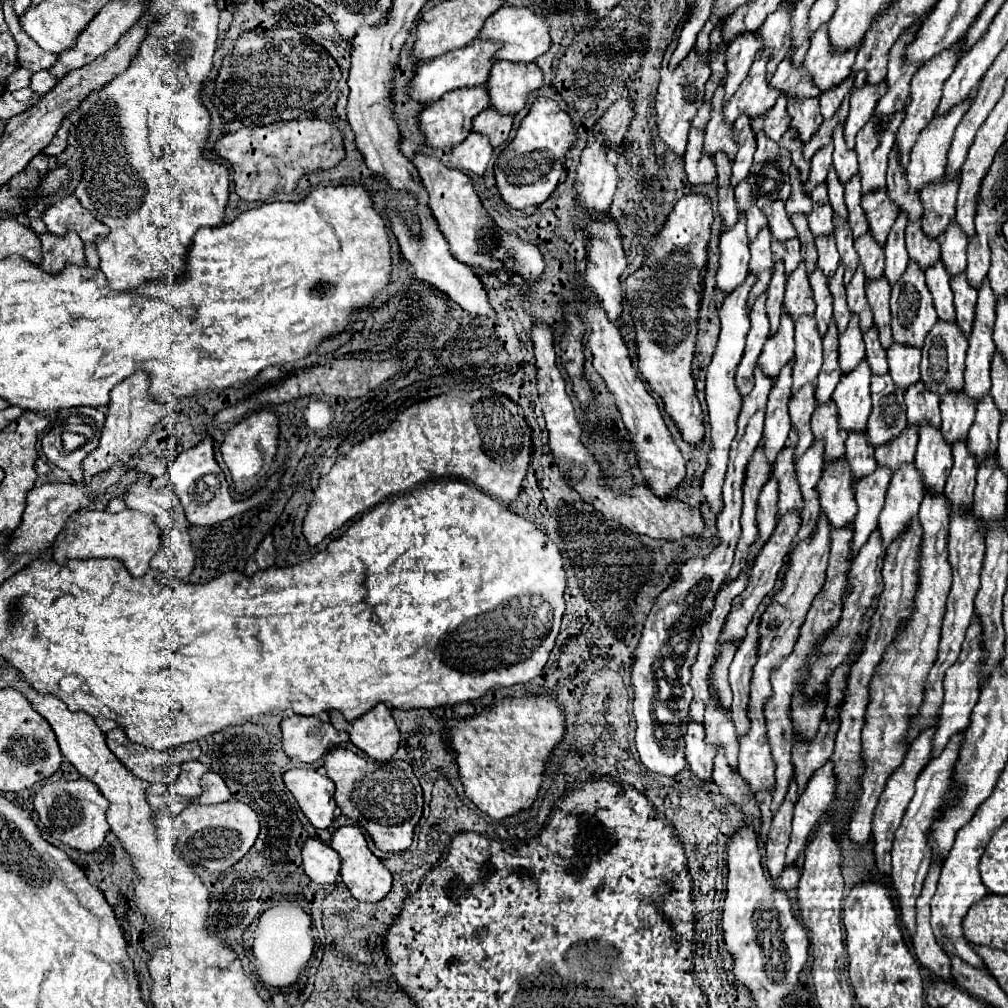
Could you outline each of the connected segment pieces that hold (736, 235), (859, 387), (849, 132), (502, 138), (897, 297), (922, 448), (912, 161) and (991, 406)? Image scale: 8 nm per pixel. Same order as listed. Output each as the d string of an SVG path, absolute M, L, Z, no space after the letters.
M739 215L735 227L725 229L721 233L721 265L717 271L717 285L727 295L745 281L747 265L749 265L749 241L745 231L745 215Z
M863 359L859 369L841 377L833 401L839 409L839 425L845 431L863 431L867 427L867 417L871 413L871 391L869 391L871 369Z
M883 81L883 85L863 85L859 89L853 89L851 93L851 109L849 109L849 117L845 121L845 141L847 145L855 145L855 133L859 133L859 129L863 129L863 125L871 119L871 113L875 111L875 105L879 101L879 97L883 97L883 93L887 93L887 83Z
M485 109L473 121L473 131L491 137L491 145L499 147L507 141L513 127L513 115L503 115L497 109Z
M909 261L907 271L903 273L903 277L899 277L899 281L891 289L891 317L893 317L893 321L891 321L893 339L897 343L923 347L925 335L931 331L931 327L937 321L937 313L935 313L935 305L931 301L931 293L925 283L925 271L919 269L919 265L915 265L915 261Z
M921 425L915 465L923 475L925 487L933 493L943 493L943 485L953 465L951 457L951 445L943 441L941 431L931 429L931 425Z
M971 93L963 105L955 105L947 117L933 117L923 133L919 133L907 165L907 179L917 191L921 191L927 183L943 177L943 165L947 165L947 149L951 147L951 137L965 111L971 107L973 99L975 93Z
M991 395L983 397L983 401L977 405L977 415L967 437L967 445L977 461L981 461L989 451L995 451L999 423L1001 417L999 409L995 409L995 401L991 401Z

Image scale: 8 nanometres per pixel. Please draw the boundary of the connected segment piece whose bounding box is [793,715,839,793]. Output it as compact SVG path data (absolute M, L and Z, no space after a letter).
M823 715L821 727L817 735L811 741L799 741L793 743L793 765L795 765L795 781L799 785L799 793L803 793L807 781L811 779L811 773L819 769L831 755L835 745L835 735L839 729L839 721L827 721Z

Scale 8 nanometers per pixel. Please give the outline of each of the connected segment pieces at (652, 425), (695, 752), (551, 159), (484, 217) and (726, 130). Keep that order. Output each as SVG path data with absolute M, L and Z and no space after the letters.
M589 301L587 305L587 319L589 319L589 347L593 353L593 367L597 373L605 379L607 389L613 393L615 403L621 411L621 419L629 431L629 441L633 443L633 451L639 459L639 471L645 477L645 483L657 497L673 497L679 483L685 479L685 459L681 451L677 449L667 425L663 423L663 417L659 413L657 401L647 393L645 383L637 377L637 371L633 369L627 345L623 343L619 329L607 319L603 309L595 305L595 301Z
M691 717L687 721L685 741L687 741L685 753L687 753L687 763L691 765L691 773L697 775L701 781L709 781L717 749L713 745L707 745L705 727L697 721L691 721Z
M537 97L527 117L521 121L515 139L497 157L495 179L503 199L515 209L541 205L547 201L565 171L567 151L575 145L575 141L577 133L571 117L557 105L557 101Z
M417 153L413 159L413 165L419 171L419 177L429 193L429 209L431 215L437 219L437 225L441 229L441 233L445 235L449 249L453 253L455 259L467 263L467 265L475 265L475 267L483 267L487 273L493 273L501 267L499 261L493 261L489 257L489 253L485 249L479 249L479 239L481 237L491 237L495 231L489 213L483 209L479 195L473 189L471 179L461 171L461 169L451 169L447 165L443 165L439 159L435 157L427 157Z
M723 85L717 87L713 95L713 109L711 109L711 121L705 127L705 153L715 155L717 151L725 151L729 159L735 159L737 153L737 141L735 141L735 125L723 125Z

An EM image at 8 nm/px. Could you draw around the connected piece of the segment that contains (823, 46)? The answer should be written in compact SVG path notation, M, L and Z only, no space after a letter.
M823 23L823 29L819 29L815 37L811 37L811 49L803 65L811 71L821 91L827 91L839 85L843 79L847 79L847 75L851 73L851 65L855 63L857 51L859 51L859 45L851 49L851 53L831 53L831 41L827 37L827 23Z

